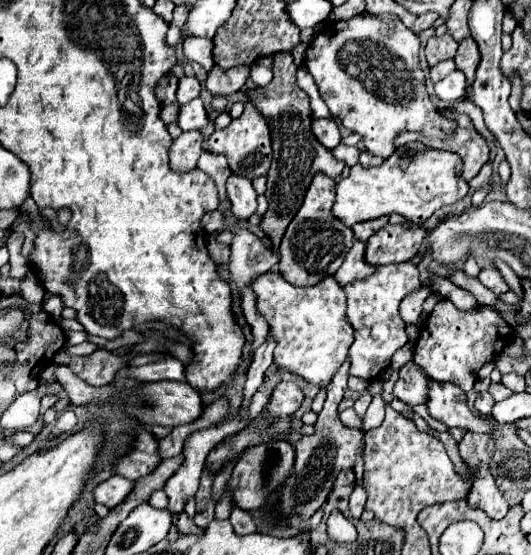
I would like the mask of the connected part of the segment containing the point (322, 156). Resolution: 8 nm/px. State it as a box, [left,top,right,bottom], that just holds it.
[247,52,345,254]

